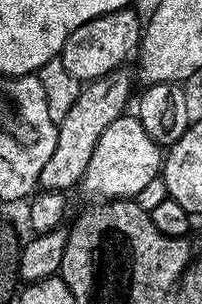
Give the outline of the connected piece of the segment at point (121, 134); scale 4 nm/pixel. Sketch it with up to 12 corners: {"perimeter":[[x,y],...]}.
{"perimeter":[[136,114],[103,129],[83,188],[133,199],[162,174]]}

